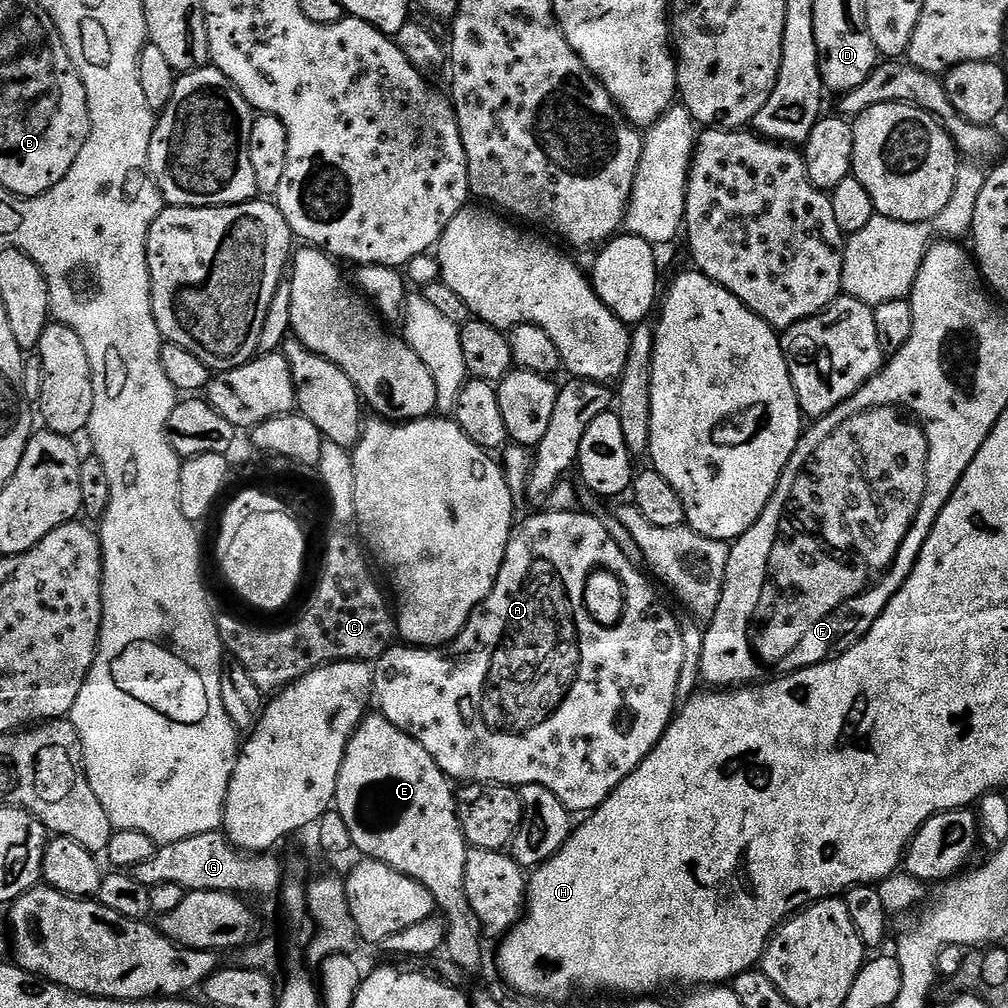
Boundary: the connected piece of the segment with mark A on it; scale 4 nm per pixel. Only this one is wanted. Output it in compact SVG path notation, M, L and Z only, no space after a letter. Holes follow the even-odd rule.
M541 510L537 516L528 516L512 529L504 561L498 570L498 578L494 582L492 592L480 607L472 611L468 624L456 635L452 643L438 648L393 646L375 661L374 700L377 705L380 703L379 715L394 722L398 730L417 740L426 750L426 754L430 754L430 758L438 762L445 776L453 781L509 786L521 784L546 786L554 790L556 797L568 807L569 812L591 814L595 808L602 806L602 802L610 798L612 791L651 754L656 743L663 738L668 723L678 711L678 678L682 678L682 658L686 654L686 646L682 646L682 624L681 621L676 621L675 614L660 601L655 587L657 588L657 585L645 575L641 565L634 565L622 554L614 538L610 538L606 526L602 526L602 522L590 513L583 510L570 512ZM597 570L614 574L618 582L622 582L624 613L613 628L594 622L594 618L584 605L586 582Z

